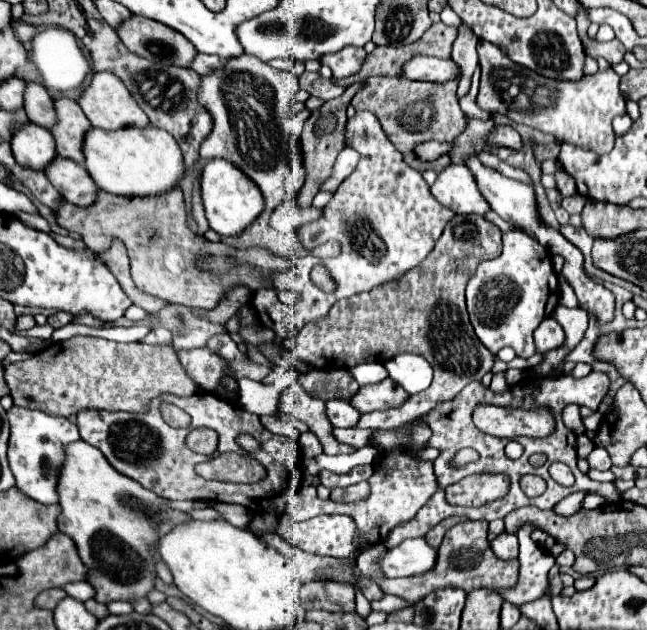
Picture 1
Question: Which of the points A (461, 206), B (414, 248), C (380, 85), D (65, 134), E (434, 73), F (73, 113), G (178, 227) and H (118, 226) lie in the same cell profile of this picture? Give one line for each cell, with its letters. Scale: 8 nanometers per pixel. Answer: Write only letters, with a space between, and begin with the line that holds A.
A
B
C
D F
E
G H

